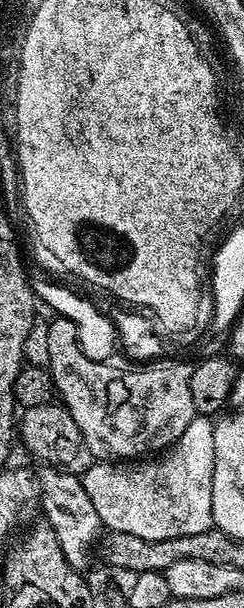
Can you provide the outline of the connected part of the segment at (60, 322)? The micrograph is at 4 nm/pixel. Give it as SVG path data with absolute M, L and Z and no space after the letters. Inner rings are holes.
M53 317L53 322L46 326L47 331L47 347L50 348L49 364L46 367L52 374L52 385L55 393L58 395L59 401L68 409L70 416L74 416L74 424L78 424L78 432L82 432L82 440L86 440L86 448L90 448L93 459L96 460L136 460L141 456L152 456L157 452L163 452L168 449L172 443L178 440L178 436L182 436L182 432L186 432L186 424L190 424L190 420L197 417L194 408L194 400L190 396L190 376L192 375L192 366L184 362L172 362L176 360L156 360L151 364L136 364L133 370L123 370L120 366L112 366L107 361L96 361L90 359L89 356L83 354L79 340L76 338L76 328L70 319L63 317Z

